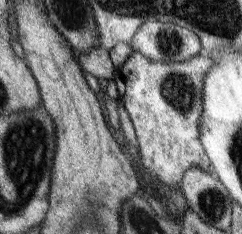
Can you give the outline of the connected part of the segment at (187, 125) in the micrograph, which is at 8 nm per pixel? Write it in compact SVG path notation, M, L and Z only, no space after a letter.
M133 51L127 60L119 66L113 85L118 85L116 95L119 96L126 112L128 112L138 141L138 156L146 172L157 176L166 186L180 186L184 173L190 167L197 166L217 178L210 159L200 140L200 117L204 110L203 84L204 75L212 69L216 59L202 53L184 60L184 62L154 62L142 53Z

